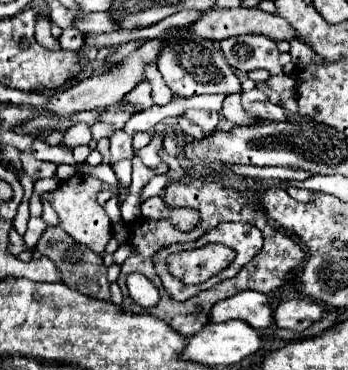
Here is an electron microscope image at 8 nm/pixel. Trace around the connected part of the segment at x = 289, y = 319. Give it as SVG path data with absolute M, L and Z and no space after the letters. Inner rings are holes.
M291 298L277 306L273 320L277 328L287 328L293 332L307 330L313 322L317 322L323 316L325 308L319 306L313 300L307 298Z

